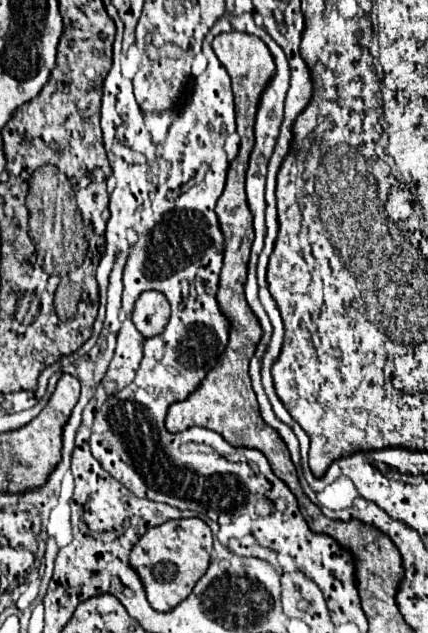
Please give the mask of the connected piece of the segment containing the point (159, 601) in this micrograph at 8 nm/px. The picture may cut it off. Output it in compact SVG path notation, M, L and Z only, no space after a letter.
M198 517L172 519L158 527L152 527L134 545L130 553L130 565L142 579L150 605L156 611L170 611L192 593L198 579L206 573L210 565L210 553L212 553L212 531L202 519Z

